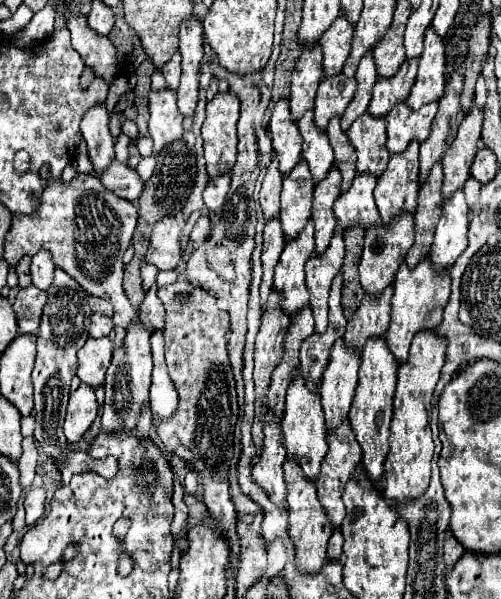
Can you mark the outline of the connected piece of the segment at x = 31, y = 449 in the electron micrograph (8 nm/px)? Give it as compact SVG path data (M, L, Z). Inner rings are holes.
M24 438L24 452L18 460L20 464L20 476L22 476L22 488L28 490L38 468L38 442L34 438Z

